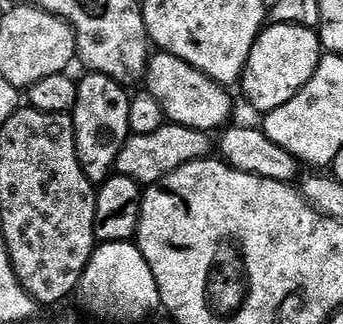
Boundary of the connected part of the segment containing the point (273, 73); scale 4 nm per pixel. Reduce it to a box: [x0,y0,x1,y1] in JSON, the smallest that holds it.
[241,24,321,114]

